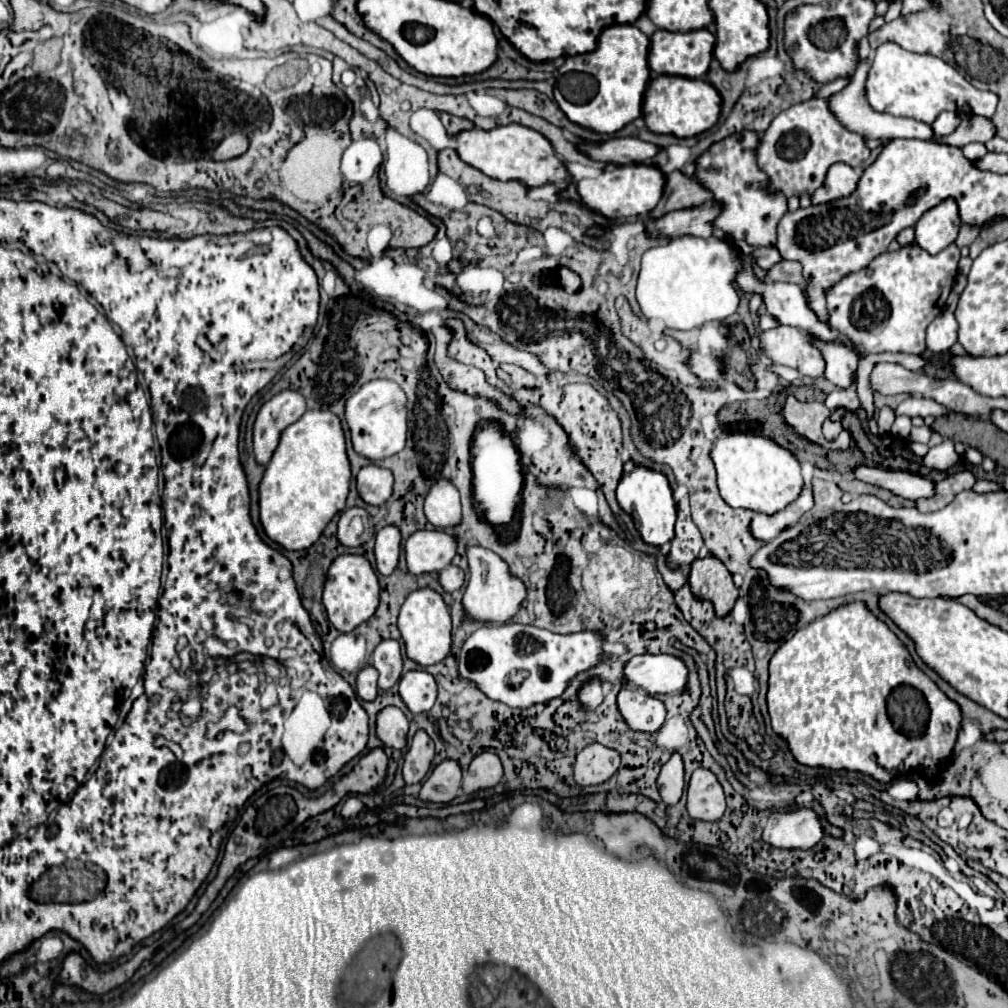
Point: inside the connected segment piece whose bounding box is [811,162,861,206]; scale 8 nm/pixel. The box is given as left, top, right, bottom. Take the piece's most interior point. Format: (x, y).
(841, 180)

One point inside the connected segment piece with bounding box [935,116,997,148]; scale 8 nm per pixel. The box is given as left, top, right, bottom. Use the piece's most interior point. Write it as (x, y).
(973, 128)

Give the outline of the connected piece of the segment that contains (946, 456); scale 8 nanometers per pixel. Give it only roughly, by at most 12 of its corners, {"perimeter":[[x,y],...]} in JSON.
{"perimeter":[[943,440],[923,456],[923,466],[949,470],[959,460],[953,440]]}

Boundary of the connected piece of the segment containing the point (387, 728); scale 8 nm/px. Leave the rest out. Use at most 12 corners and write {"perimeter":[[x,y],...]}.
{"perimeter":[[399,708],[377,714],[377,738],[405,748],[409,722]]}

